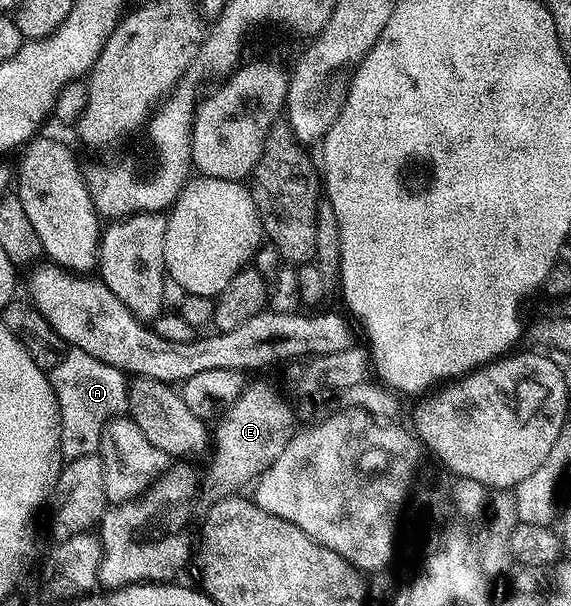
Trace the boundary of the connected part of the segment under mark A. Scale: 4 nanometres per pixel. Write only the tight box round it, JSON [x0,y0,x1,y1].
[47,348,129,462]

